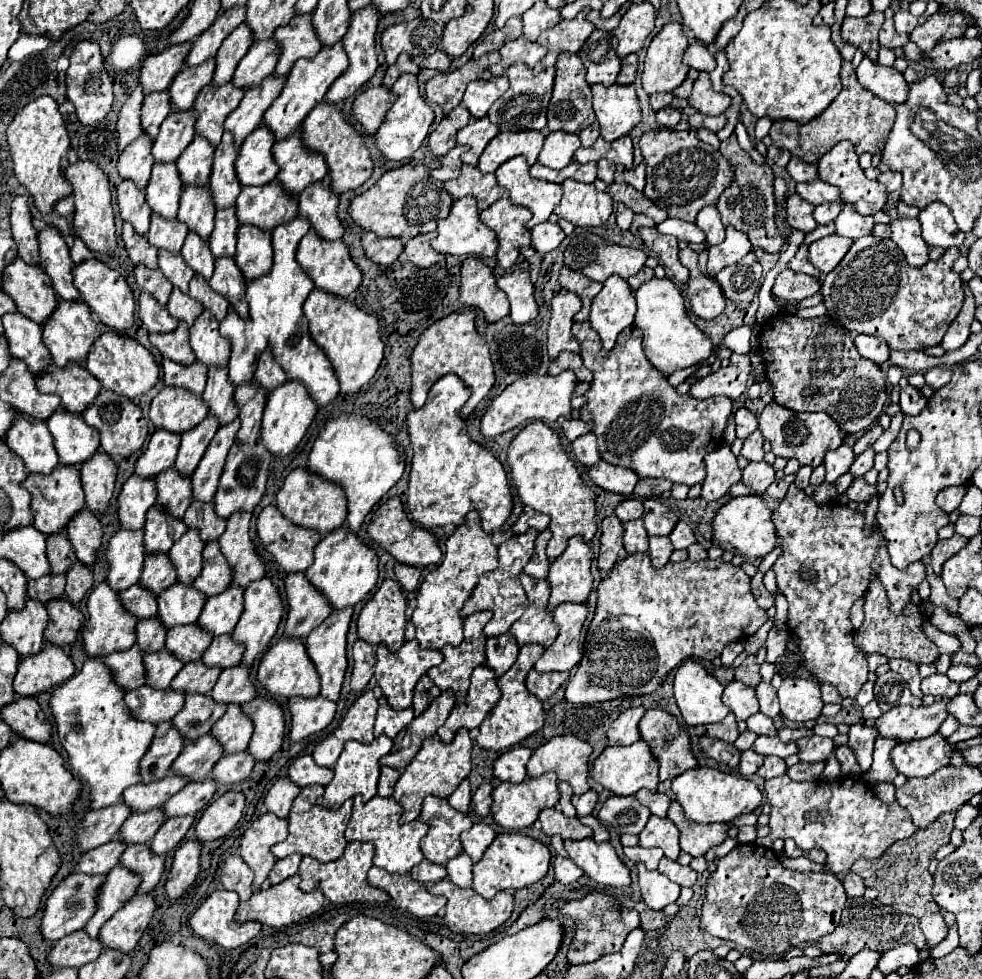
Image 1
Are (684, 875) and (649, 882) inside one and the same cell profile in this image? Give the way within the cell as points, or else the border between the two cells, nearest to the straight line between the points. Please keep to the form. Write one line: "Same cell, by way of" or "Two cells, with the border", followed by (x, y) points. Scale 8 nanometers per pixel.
Two cells, with the border (657, 870), (662, 874), (666, 874), (666, 876), (668, 876), (668, 878), (670, 878), (672, 882), (679, 884), (681, 887)

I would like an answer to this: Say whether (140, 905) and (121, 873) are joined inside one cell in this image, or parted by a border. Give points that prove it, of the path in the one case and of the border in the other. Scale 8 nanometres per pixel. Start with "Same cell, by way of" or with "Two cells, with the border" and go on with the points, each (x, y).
Two cells, with the border (98, 939), (102, 926), (135, 895)

